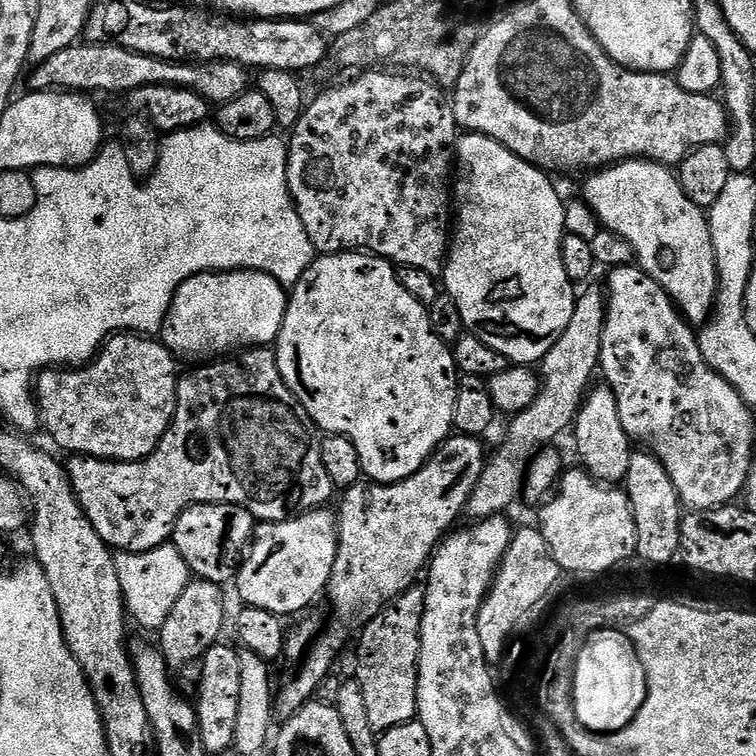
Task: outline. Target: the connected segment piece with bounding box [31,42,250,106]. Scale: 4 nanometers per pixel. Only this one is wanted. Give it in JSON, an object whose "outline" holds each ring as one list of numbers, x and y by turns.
{"outline":[[80,42,66,50,52,54,42,63,31,69,32,85,36,90,58,89,92,94,94,90,102,92,124,92,123,94,144,88,146,85,174,85,176,88,190,89,209,103,224,104,247,91,250,86,249,71,241,64,228,60,208,60,197,62,177,62,156,59,153,56,140,55,129,48,114,44,94,44]]}

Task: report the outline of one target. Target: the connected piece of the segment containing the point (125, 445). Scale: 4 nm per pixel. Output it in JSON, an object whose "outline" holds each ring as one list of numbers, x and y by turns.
{"outline":[[117,334,105,343,95,358,89,360,83,366,68,366,63,370,56,366,43,369,34,380,34,395,43,431,48,431,49,438,64,451,64,454,93,456,99,460,145,460,158,446,160,439,166,434,166,430,172,424,172,416,176,412,178,371,176,372,175,363,177,364,177,361,172,353,160,343,159,339,149,338,144,334]]}

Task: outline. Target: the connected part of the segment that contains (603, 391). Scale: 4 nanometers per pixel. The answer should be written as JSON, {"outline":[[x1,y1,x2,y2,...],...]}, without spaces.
{"outline":[[593,387,584,397,574,421,576,432,576,452,580,455,579,463,585,472,589,472,595,480,601,482,623,481,634,451,633,441,629,440,626,430,622,430,622,422,618,418,618,402,611,388]]}

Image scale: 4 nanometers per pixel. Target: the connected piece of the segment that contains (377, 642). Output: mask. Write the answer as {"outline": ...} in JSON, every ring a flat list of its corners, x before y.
{"outline":[[413,586,407,588,401,596,396,596,389,604,385,604,379,614,369,624,365,624,359,633,360,649,356,652,357,658,360,659,358,679,362,686,362,698,366,698,366,715,370,718,370,726,377,734,383,734,394,726,402,726,417,719,416,687,420,669,420,623,423,613,423,587]]}

